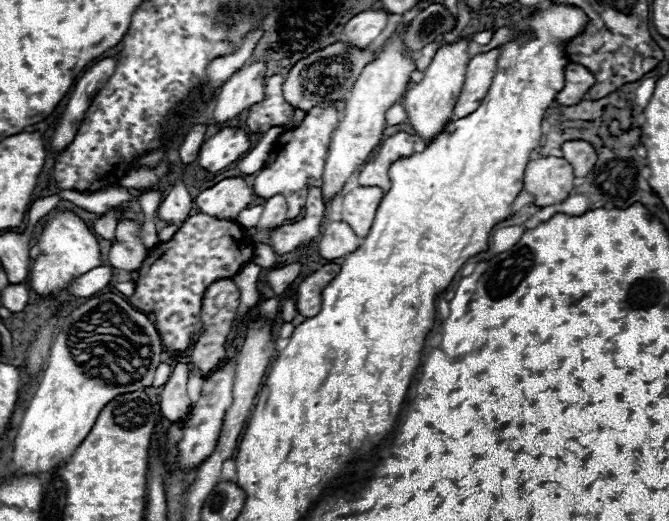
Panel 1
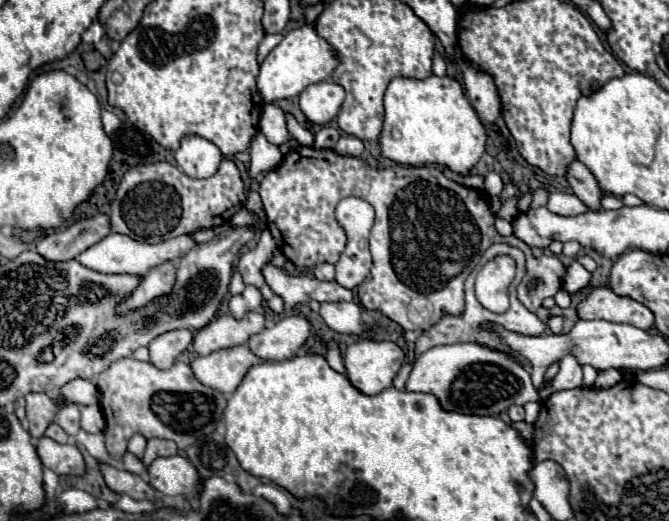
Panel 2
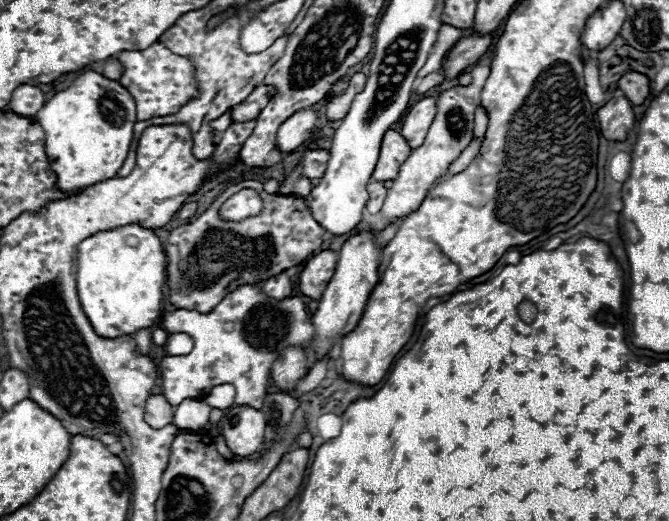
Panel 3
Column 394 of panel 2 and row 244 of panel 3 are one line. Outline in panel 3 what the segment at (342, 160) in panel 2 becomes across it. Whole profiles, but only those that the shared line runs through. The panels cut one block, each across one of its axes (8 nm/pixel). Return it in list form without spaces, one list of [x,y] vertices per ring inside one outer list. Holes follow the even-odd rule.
[[[256,180],[238,182],[224,192],[204,210],[194,222],[178,226],[166,240],[168,256],[168,294],[176,308],[210,312],[220,300],[244,284],[258,284],[292,266],[304,264],[324,242],[326,230],[314,220],[306,200],[300,196],[282,196],[264,192]],[[252,188],[260,194],[264,210],[240,222],[220,218],[220,206],[238,190]]]

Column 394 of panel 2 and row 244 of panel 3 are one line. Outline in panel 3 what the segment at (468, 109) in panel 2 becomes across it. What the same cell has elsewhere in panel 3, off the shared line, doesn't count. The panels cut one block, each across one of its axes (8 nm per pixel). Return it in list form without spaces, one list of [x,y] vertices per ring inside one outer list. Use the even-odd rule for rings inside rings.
[[[126,224],[112,230],[102,230],[78,244],[76,268],[76,288],[82,310],[100,336],[116,338],[122,334],[134,334],[138,328],[154,326],[156,318],[160,316],[162,284],[166,280],[166,254],[154,230],[142,228],[140,224]]]

